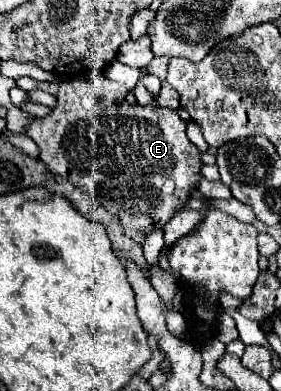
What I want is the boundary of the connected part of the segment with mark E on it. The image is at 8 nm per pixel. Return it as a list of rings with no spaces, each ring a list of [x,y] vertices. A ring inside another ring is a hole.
[[[102,73],[96,81],[74,79],[70,83],[42,83],[30,77],[20,77],[16,79],[16,85],[24,91],[44,89],[56,97],[52,113],[44,119],[32,119],[26,129],[26,135],[40,147],[40,159],[52,173],[70,179],[76,187],[90,193],[106,211],[116,215],[124,233],[136,243],[142,243],[152,229],[164,227],[164,223],[168,223],[168,219],[186,205],[190,193],[198,189],[200,169],[204,163],[198,147],[186,137],[186,123],[174,109],[164,109],[156,103],[132,105],[126,101],[128,89],[122,83],[106,79]]]

